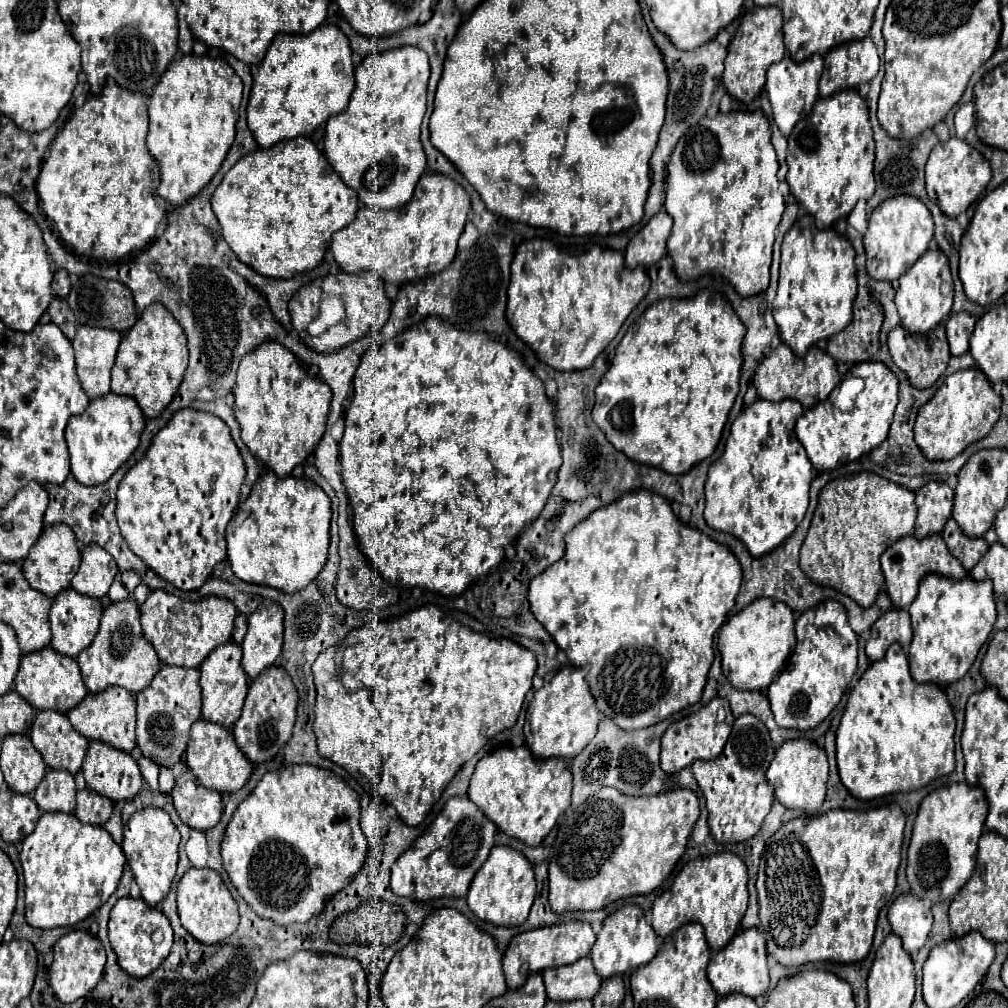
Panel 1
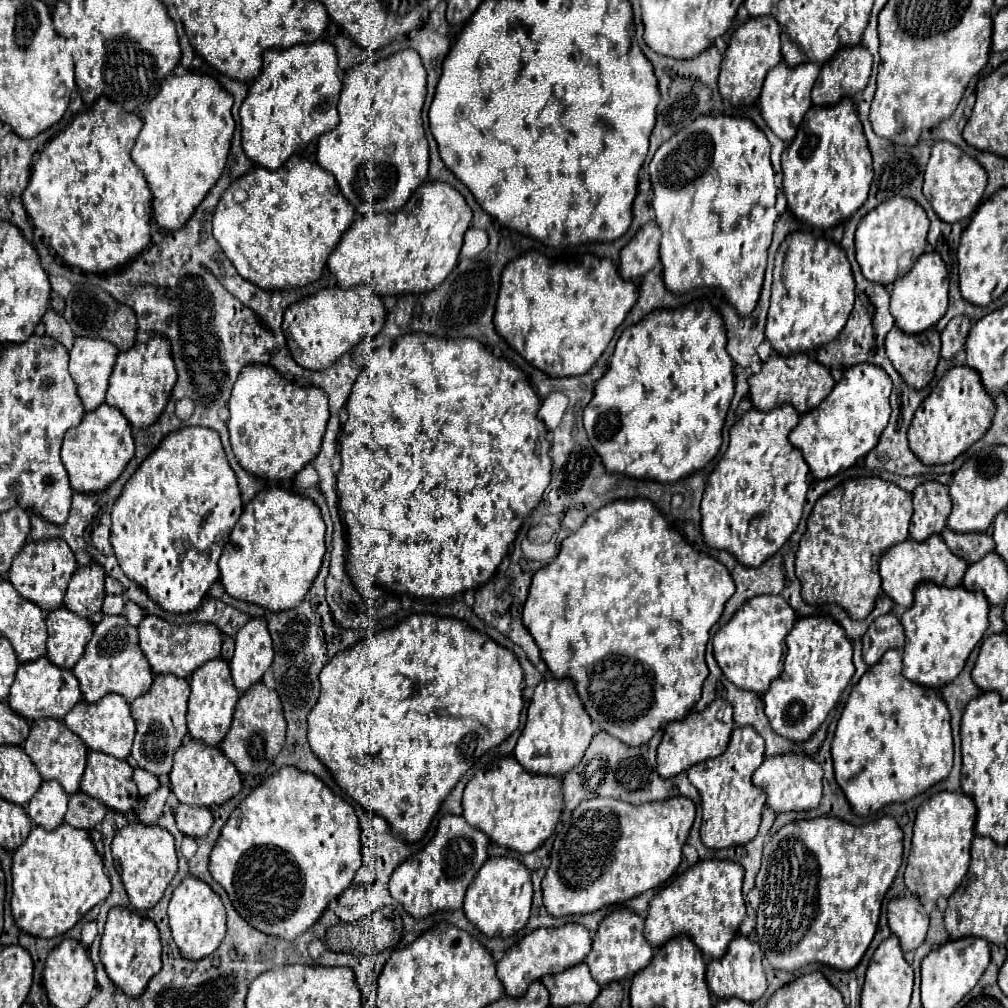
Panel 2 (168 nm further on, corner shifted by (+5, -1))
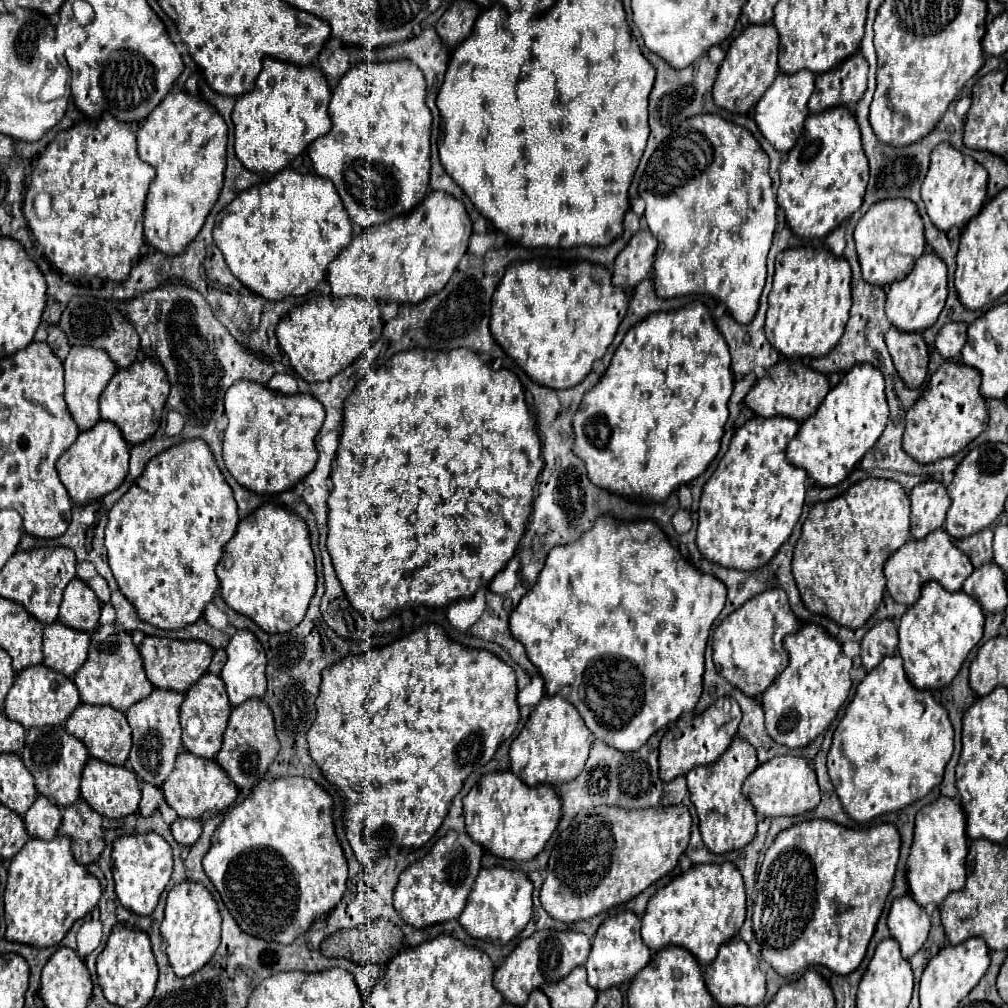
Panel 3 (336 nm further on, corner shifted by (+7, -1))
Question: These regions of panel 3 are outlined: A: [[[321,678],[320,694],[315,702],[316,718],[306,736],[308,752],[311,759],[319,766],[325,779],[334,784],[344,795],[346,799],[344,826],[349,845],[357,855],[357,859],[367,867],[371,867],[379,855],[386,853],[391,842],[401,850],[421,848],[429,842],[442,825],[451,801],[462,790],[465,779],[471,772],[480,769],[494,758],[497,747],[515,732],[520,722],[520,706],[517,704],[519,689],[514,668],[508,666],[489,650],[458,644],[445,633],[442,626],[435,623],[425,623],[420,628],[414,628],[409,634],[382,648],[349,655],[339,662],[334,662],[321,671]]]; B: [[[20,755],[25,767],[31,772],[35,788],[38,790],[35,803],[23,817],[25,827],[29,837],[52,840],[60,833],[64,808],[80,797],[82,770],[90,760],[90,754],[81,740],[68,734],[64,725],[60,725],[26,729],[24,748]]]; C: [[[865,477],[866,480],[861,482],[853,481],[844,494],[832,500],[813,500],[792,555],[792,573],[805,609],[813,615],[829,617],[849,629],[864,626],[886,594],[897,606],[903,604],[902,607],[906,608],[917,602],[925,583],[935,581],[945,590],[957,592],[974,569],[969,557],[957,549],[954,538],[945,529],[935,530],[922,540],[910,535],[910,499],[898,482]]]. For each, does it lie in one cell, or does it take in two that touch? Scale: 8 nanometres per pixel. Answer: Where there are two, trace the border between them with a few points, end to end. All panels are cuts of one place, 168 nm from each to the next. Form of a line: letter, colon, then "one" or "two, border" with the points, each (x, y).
A: one
B: two, border (38, 794), (41, 793), (50, 798), (63, 809)
C: two, border (911, 536), (883, 564), (882, 572), (885, 578), (886, 593)

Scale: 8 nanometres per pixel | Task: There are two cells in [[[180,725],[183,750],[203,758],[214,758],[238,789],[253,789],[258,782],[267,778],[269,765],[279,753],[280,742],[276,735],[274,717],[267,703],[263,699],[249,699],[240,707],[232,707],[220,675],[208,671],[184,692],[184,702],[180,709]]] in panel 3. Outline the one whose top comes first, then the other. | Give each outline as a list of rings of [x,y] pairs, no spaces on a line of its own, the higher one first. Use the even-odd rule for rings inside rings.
[[[205,672],[191,688],[184,692],[184,702],[180,709],[183,750],[203,758],[214,758],[222,746],[223,733],[227,729],[232,706],[226,695],[225,683],[220,675]]]
[[[249,699],[240,707],[232,707],[227,729],[223,733],[222,746],[214,760],[238,789],[253,789],[258,782],[268,776],[268,768],[277,753],[280,742],[276,735],[272,712],[263,699]]]

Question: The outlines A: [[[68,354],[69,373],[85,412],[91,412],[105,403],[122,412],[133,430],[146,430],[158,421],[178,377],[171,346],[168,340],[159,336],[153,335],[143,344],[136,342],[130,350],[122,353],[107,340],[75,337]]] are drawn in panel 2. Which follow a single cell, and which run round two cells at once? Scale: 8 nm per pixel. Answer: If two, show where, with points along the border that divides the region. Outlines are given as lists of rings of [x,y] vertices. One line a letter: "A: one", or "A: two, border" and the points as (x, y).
A: two, border (120, 353), (115, 358), (108, 378), (104, 397), (105, 402)

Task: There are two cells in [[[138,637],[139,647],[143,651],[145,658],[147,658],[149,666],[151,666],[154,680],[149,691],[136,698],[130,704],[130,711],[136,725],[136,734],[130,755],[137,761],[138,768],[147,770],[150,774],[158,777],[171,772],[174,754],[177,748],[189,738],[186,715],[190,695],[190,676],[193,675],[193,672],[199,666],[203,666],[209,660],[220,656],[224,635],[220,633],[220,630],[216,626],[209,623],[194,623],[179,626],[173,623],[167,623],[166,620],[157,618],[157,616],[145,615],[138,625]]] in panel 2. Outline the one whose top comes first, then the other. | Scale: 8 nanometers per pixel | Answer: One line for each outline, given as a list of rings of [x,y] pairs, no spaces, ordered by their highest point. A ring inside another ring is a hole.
[[[145,615],[138,625],[139,647],[151,666],[153,675],[171,674],[190,679],[193,672],[209,660],[218,658],[224,635],[209,623],[175,625],[157,616]]]
[[[167,673],[154,675],[149,691],[130,704],[136,725],[130,755],[137,761],[138,768],[147,770],[156,777],[171,772],[177,748],[189,738],[186,724],[189,695],[190,681]]]

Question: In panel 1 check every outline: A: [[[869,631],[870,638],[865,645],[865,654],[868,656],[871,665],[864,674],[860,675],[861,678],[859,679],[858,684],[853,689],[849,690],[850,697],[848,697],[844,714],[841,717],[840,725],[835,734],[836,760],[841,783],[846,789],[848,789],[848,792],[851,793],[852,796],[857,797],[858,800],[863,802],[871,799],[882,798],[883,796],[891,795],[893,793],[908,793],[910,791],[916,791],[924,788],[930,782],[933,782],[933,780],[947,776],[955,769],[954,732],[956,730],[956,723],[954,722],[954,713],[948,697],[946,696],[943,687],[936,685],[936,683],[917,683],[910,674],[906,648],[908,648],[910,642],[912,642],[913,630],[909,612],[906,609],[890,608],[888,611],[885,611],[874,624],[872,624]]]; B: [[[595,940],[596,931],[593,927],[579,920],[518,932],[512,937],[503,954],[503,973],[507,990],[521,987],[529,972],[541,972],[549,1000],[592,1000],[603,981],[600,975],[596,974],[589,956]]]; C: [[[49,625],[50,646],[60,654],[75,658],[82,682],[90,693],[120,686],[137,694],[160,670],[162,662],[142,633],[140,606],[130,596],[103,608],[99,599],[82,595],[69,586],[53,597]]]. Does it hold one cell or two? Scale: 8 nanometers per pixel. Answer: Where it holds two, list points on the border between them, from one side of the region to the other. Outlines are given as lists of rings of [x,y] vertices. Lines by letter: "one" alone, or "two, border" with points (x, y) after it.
A: two, border (905, 648), (899, 643), (894, 642), (881, 658), (871, 662)
B: two, border (588, 956), (582, 956), (574, 962), (562, 966), (543, 968), (540, 971)
C: two, border (103, 608), (98, 628), (93, 638), (75, 658)

